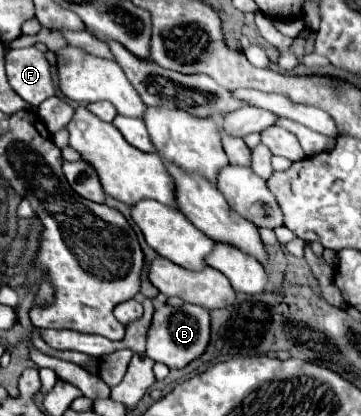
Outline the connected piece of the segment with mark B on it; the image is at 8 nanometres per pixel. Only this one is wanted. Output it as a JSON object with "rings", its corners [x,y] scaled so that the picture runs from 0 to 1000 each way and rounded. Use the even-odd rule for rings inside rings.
{"rings":[[[457,731],[440,736],[424,755],[424,774],[407,798],[407,851],[429,870],[452,870],[468,885],[507,885],[562,851],[573,822],[579,822],[579,750],[568,740],[535,731],[479,740]]]}

